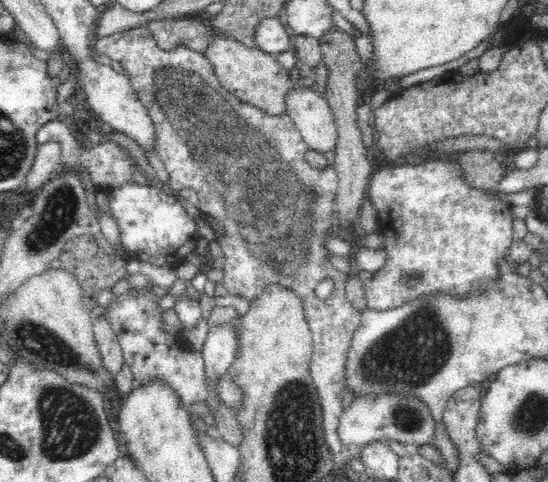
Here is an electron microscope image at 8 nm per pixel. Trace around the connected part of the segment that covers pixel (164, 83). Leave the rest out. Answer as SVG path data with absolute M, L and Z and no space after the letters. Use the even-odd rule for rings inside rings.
M147 26L95 39L93 49L96 56L105 54L111 60L121 63L123 74L129 77L131 87L147 107L157 133L157 155L170 176L167 190L174 194L183 188L193 188L197 193L201 218L214 228L215 234L211 234L211 238L215 238L215 246L222 250L224 275L221 282L226 288L226 294L231 294L231 298L243 298L243 302L252 302L261 296L266 286L278 284L299 298L312 332L309 370L322 405L326 443L333 453L333 460L342 462L343 444L338 434L338 423L344 411L341 396L347 388L347 350L360 322L361 311L347 301L347 274L335 269L335 258L331 258L331 250L327 246L331 246L331 238L346 239L351 244L360 245L365 233L359 224L343 227L339 221L339 213L335 209L338 190L335 169L332 166L325 169L312 168L305 161L308 146L286 112L281 116L268 116L261 109L239 100L219 83L211 61L202 51L184 46L176 46L171 50L161 49ZM325 278L333 278L335 288L327 300L321 300L313 294L313 288Z

